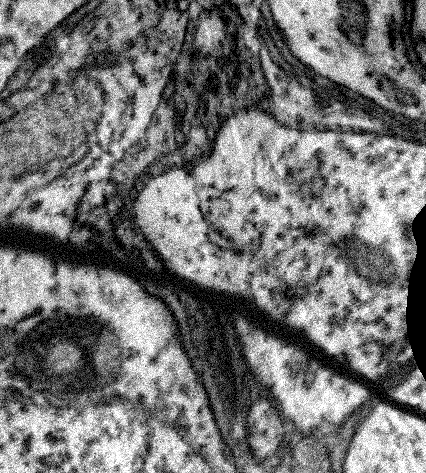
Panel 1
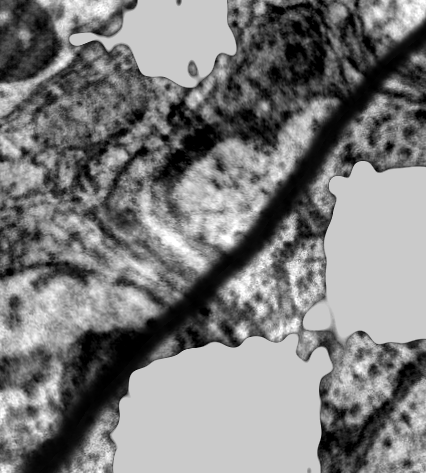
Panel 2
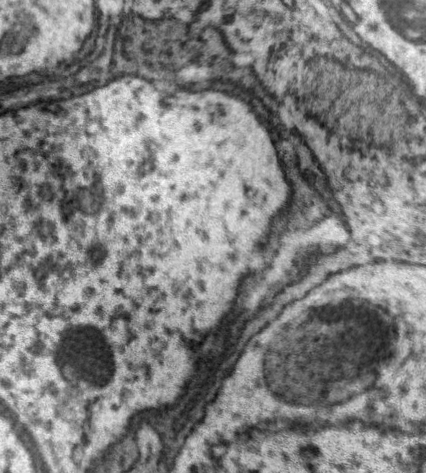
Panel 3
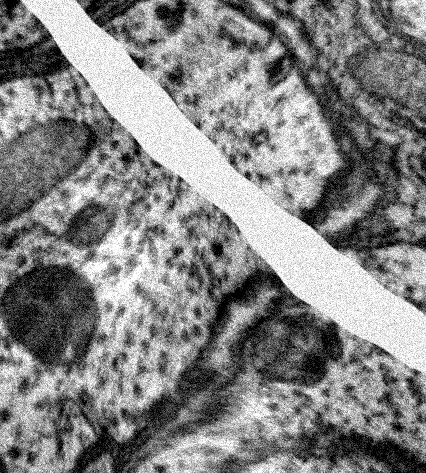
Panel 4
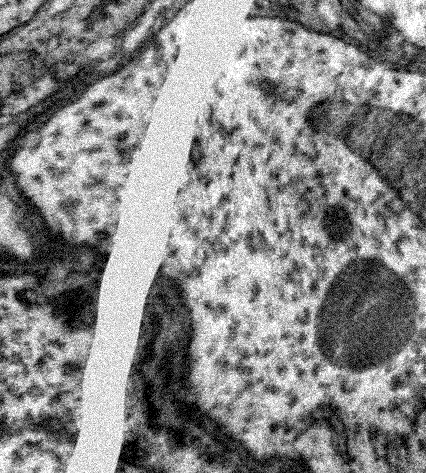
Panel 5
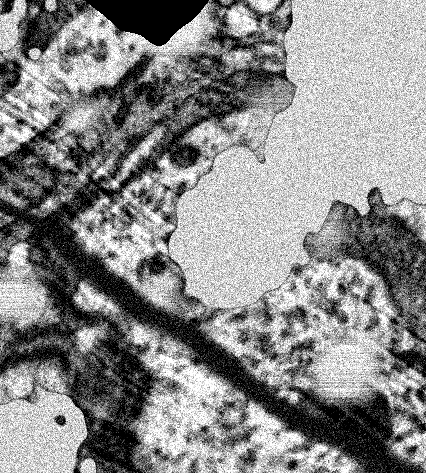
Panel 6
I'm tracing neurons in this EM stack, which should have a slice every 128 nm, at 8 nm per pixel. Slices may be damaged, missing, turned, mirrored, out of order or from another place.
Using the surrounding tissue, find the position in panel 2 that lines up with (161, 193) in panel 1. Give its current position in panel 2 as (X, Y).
(236, 181)

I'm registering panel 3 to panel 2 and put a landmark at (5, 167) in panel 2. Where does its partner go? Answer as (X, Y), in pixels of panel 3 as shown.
(408, 165)

